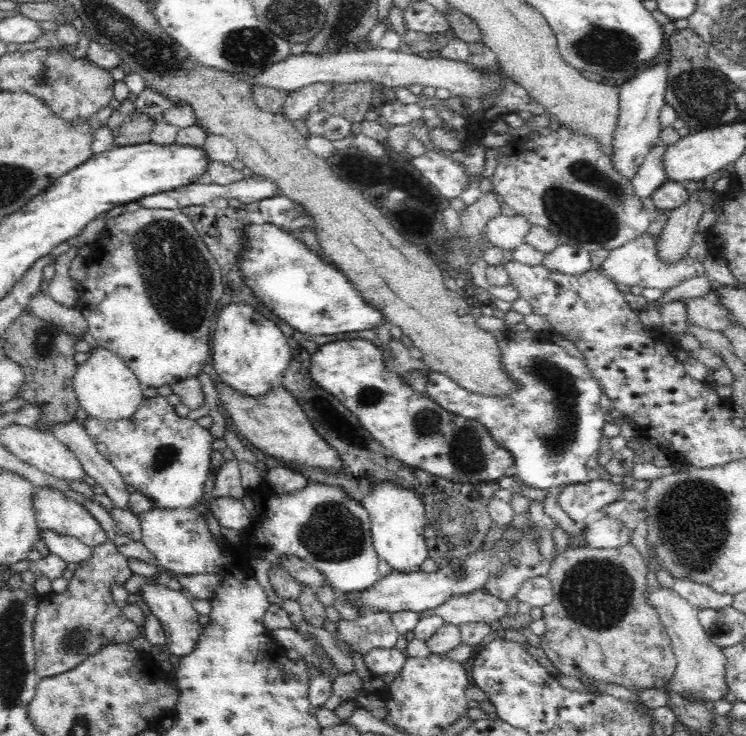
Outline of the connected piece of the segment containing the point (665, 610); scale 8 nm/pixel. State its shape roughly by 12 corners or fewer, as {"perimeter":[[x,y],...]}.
{"perimeter":[[673,589],[647,602],[678,664],[666,693],[722,700],[726,656]]}

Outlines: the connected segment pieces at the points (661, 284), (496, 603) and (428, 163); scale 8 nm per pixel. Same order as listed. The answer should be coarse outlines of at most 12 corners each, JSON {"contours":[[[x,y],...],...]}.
{"contours":[[[660,235],[610,250],[597,269],[616,284],[663,291],[704,276],[687,254],[657,255]],[[476,590],[435,610],[445,623],[492,625],[507,617],[501,598]],[[425,151],[412,165],[448,200],[470,186],[467,169]]]}

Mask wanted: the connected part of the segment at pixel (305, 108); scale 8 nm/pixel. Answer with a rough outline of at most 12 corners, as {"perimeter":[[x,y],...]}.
{"perimeter":[[320,82],[289,94],[281,114],[304,119],[335,87]]}

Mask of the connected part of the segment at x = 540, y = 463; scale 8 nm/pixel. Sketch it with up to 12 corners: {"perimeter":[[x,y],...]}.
{"perimeter":[[531,329],[497,340],[520,389],[429,371],[429,397],[483,424],[524,486],[598,480],[607,422],[586,363]]}

